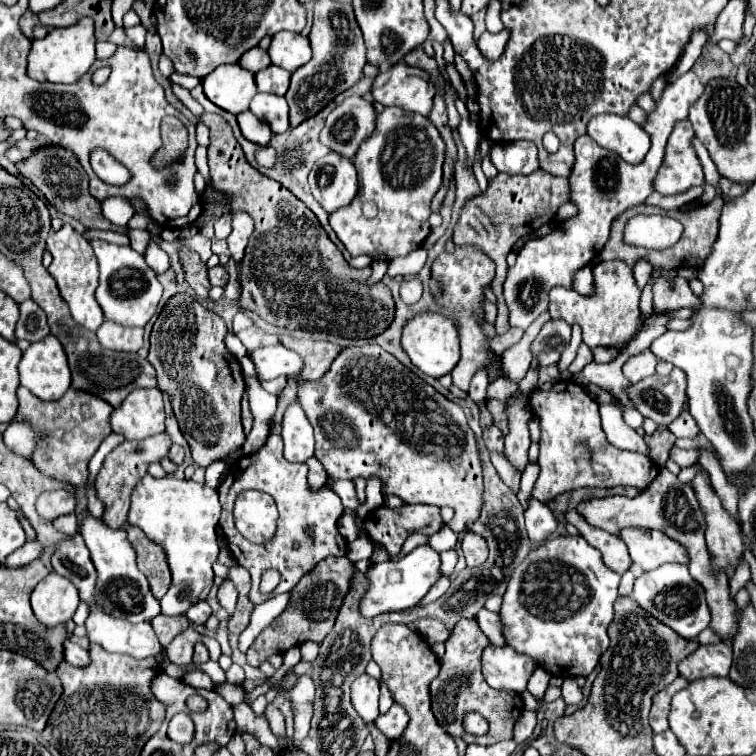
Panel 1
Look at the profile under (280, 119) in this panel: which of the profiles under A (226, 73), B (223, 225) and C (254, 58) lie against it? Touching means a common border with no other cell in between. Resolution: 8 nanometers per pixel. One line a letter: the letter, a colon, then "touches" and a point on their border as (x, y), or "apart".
A: touches (251, 100)
B: apart
C: apart

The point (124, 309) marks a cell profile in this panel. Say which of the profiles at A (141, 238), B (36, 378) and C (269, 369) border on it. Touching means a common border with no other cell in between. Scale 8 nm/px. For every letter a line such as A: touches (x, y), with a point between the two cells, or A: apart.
A: touches (136, 250)
B: apart
C: apart

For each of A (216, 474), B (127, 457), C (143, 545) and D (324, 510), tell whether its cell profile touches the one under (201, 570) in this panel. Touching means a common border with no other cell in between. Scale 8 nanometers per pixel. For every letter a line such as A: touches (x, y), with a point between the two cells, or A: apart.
A: touches (210, 486)
B: touches (130, 498)
C: touches (164, 553)
D: touches (218, 496)

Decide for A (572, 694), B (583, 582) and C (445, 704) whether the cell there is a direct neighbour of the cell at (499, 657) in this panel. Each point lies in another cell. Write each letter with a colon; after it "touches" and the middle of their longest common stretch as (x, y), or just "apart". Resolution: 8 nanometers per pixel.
A: apart
B: touches (522, 654)
C: touches (487, 682)

